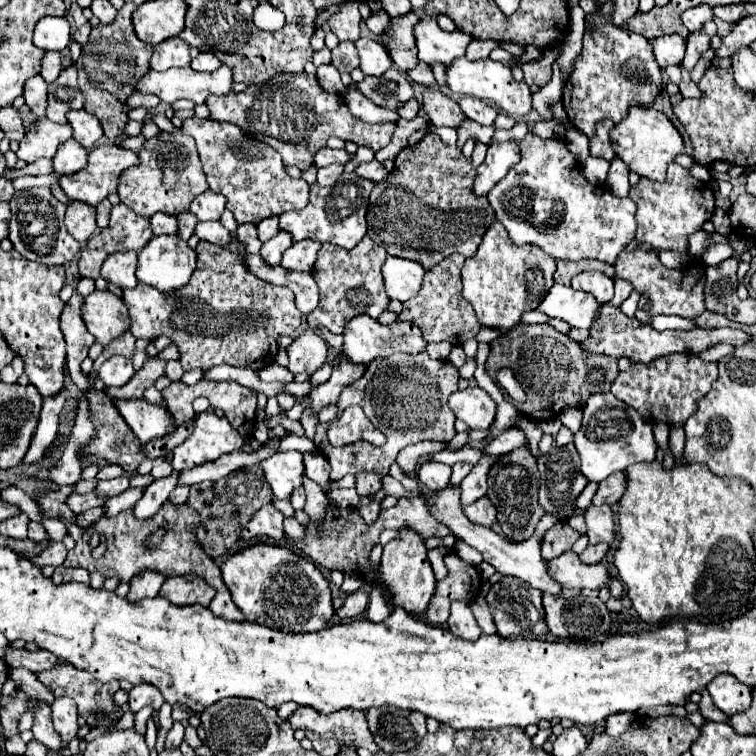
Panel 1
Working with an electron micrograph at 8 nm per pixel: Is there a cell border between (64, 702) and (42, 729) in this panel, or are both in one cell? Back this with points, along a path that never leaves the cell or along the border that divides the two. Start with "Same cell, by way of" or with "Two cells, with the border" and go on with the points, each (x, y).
Two cells, with the border (50, 704), (53, 727), (57, 730), (57, 733), (59, 733), (59, 735), (61, 735), (61, 737), (63, 738), (64, 744), (67, 745)

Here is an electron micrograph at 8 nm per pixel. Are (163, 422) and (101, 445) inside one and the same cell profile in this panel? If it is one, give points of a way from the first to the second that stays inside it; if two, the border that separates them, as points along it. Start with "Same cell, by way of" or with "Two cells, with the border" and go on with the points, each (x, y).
Two cells, with the border (113, 400), (115, 407), (117, 407), (127, 425), (133, 429), (143, 445)

